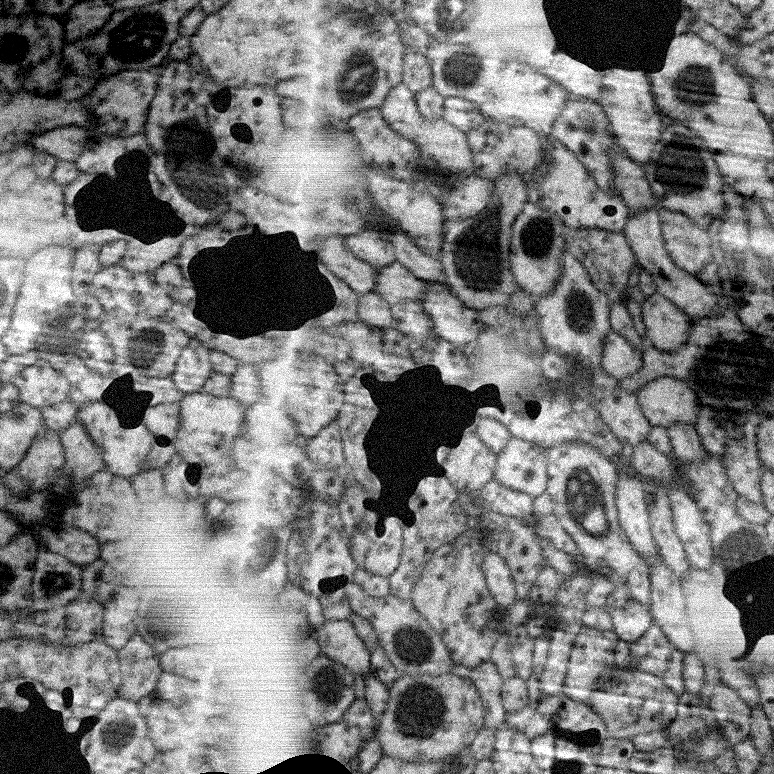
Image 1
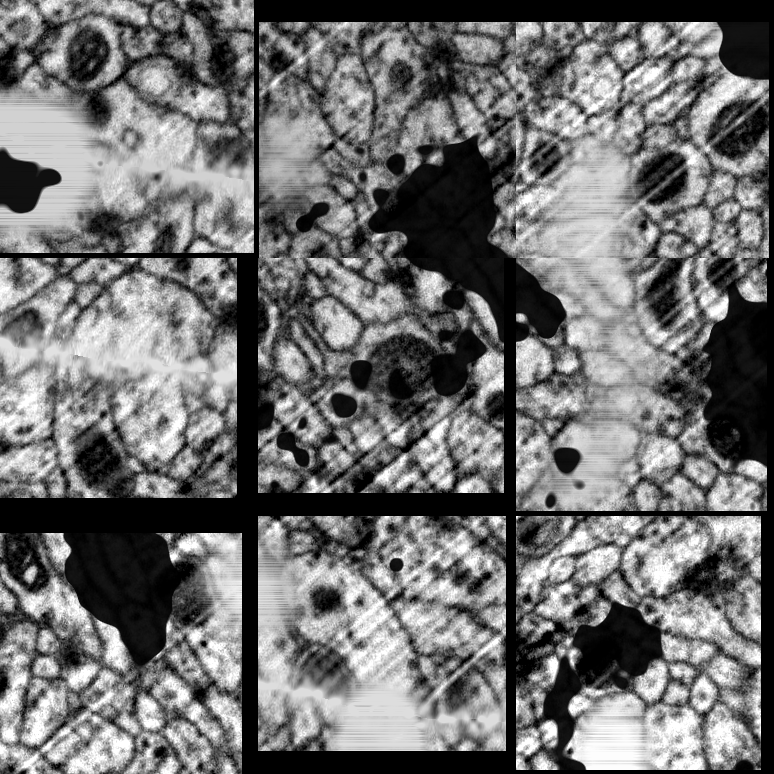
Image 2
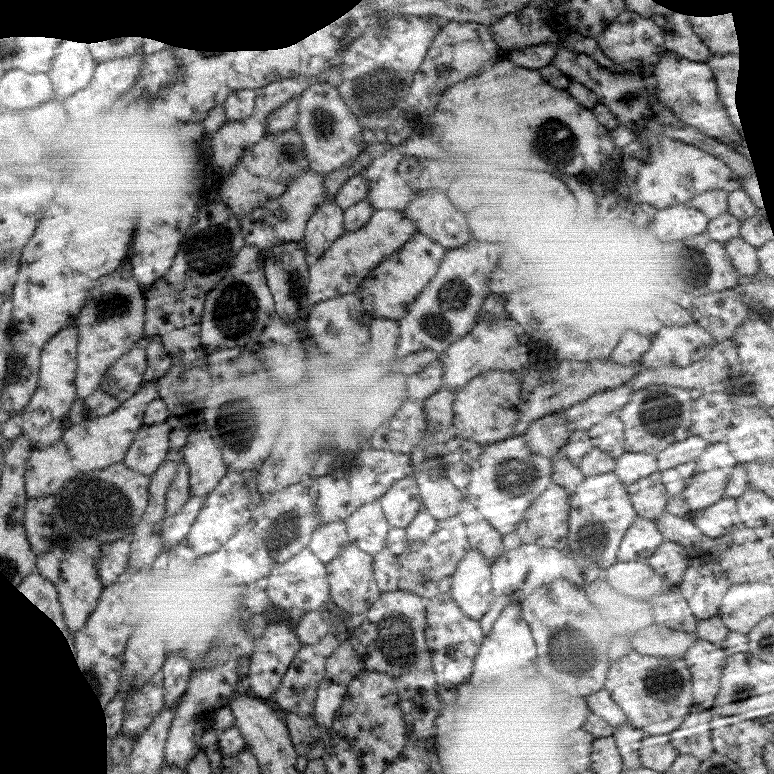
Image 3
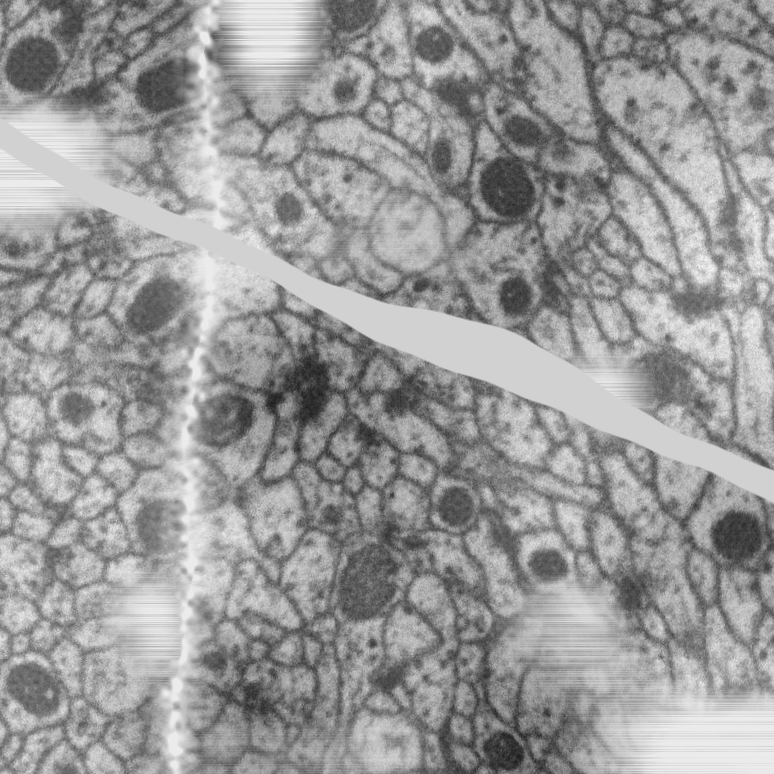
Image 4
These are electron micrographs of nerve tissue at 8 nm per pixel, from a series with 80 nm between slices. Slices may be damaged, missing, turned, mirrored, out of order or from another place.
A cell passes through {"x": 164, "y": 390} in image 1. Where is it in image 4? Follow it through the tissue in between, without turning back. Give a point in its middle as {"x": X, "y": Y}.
{"x": 121, "y": 472}

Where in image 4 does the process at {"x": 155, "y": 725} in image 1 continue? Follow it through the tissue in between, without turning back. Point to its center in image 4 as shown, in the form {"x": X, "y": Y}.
{"x": 107, "y": 773}

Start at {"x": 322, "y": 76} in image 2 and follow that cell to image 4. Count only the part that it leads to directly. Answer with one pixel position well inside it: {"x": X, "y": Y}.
{"x": 278, "y": 514}

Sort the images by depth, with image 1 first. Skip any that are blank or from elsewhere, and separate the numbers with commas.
1, 2, 3, 4

